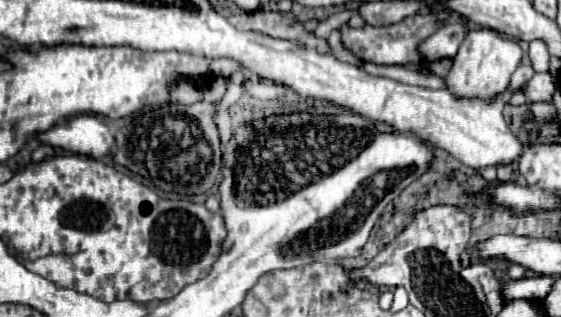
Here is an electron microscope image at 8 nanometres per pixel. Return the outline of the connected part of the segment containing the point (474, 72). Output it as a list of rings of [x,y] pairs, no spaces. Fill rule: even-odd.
[[[476,27],[466,33],[464,43],[460,45],[454,65],[450,73],[446,75],[448,89],[454,91],[458,97],[482,97],[492,99],[498,97],[510,83],[512,73],[522,61],[522,47],[520,43],[514,43],[512,39],[506,39],[496,29],[488,27]]]

